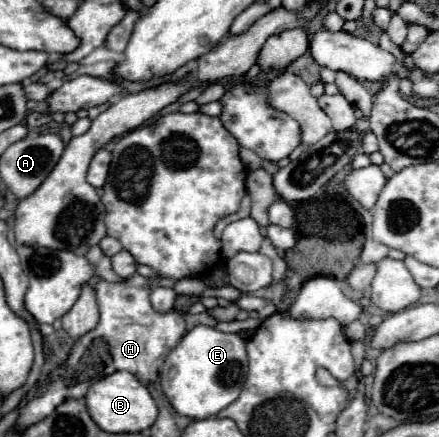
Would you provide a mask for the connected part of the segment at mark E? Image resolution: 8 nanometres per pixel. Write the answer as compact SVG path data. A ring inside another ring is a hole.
M199 325L187 331L181 343L167 355L159 375L161 387L179 415L207 419L239 397L247 377L247 363L245 339L235 333L223 333L215 327Z

